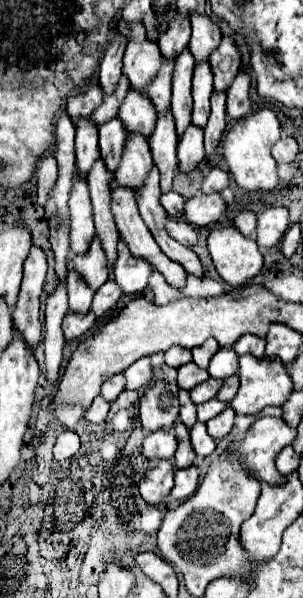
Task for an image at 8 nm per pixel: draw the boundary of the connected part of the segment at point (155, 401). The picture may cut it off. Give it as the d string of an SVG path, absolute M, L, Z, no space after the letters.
M156 381L152 387L148 387L140 399L140 421L142 427L148 431L158 431L160 427L170 429L178 421L178 385L174 381Z

